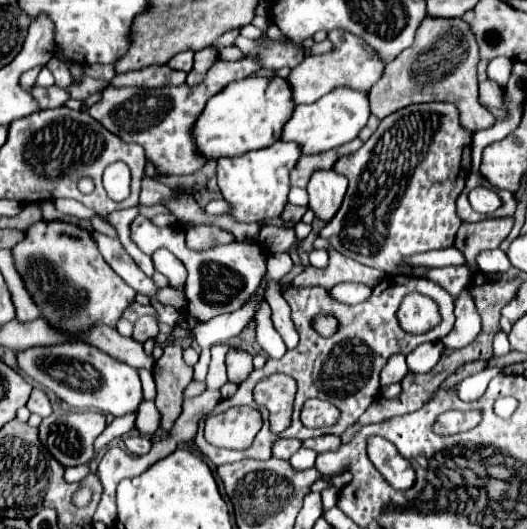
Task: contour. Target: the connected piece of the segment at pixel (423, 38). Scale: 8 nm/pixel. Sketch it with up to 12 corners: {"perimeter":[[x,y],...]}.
{"perimeter":[[426,17],[370,89],[384,119],[448,101],[470,131],[478,103],[478,43],[462,17]]}

